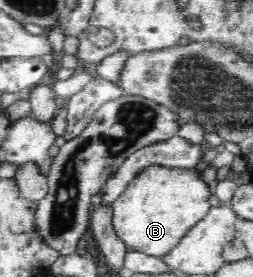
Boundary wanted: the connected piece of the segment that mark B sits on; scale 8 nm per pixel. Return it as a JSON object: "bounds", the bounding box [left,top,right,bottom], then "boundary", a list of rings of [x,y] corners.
{"bounds":[113,164,213,257],"boundary":[[[159,164],[142,167],[124,185],[122,192],[113,200],[113,227],[116,234],[130,248],[147,255],[164,257],[178,242],[178,239],[196,224],[211,207],[208,201],[213,190],[202,179],[202,167],[199,168],[168,168]]]}

